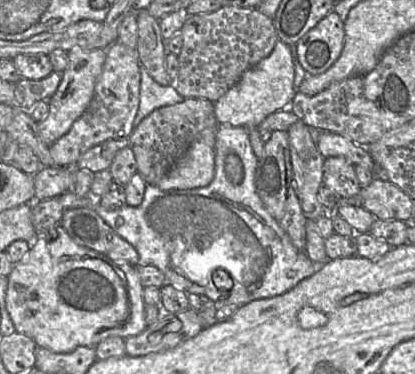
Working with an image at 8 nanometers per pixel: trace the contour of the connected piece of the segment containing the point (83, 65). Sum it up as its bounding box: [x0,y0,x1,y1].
[37,46,106,145]

